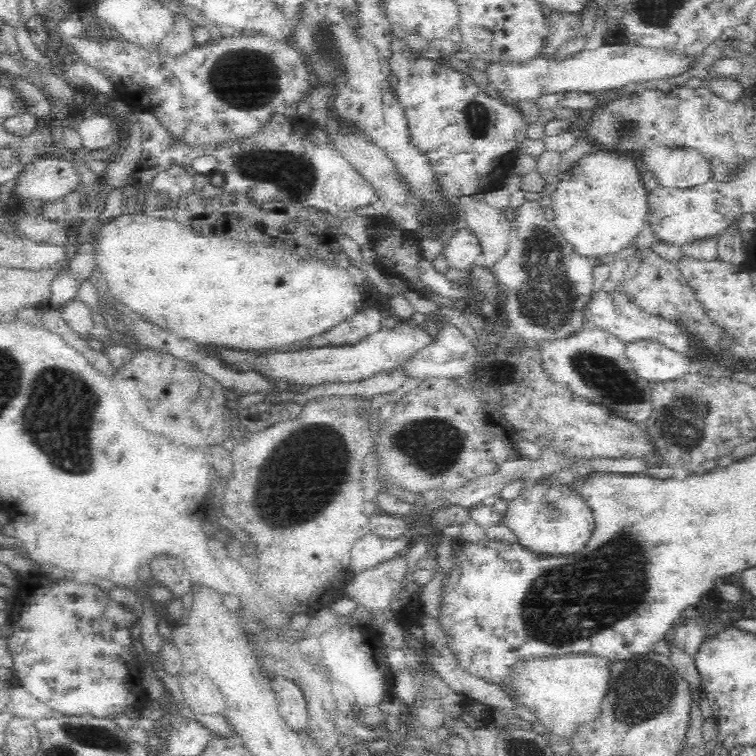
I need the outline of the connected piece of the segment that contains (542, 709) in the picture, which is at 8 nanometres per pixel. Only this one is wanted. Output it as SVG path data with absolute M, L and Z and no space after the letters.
M566 656L544 662L530 662L526 670L516 672L521 704L532 724L572 744L578 732L600 718L602 704L612 686L611 662L596 656Z

